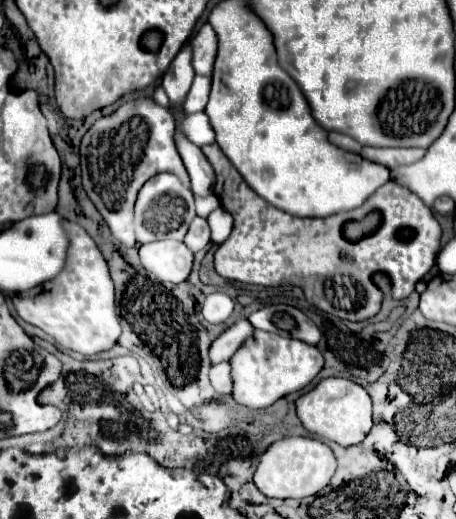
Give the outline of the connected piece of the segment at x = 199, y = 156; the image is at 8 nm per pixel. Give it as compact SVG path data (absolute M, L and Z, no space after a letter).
M176 132L176 146L182 156L182 162L190 174L190 188L196 196L208 196L212 194L214 184L214 170L210 162L204 158L202 150L186 140L184 134Z

